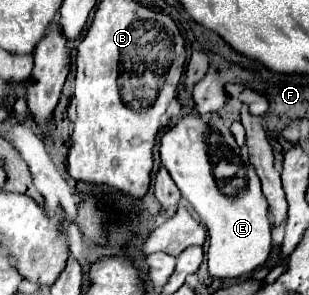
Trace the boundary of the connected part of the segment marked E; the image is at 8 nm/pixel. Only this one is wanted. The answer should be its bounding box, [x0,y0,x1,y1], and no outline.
[160,115,270,279]

